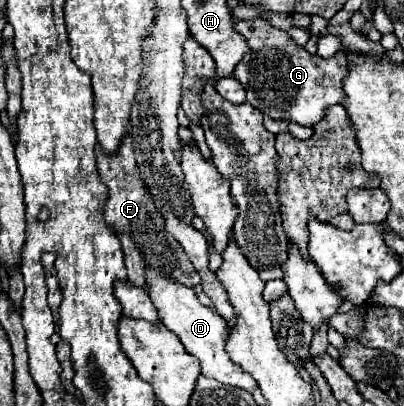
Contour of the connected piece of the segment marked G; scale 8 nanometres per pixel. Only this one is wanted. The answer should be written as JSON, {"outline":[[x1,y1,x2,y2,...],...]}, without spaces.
{"outline":[[253,18,233,24,251,48,233,70,233,76,247,90,247,102,271,118,297,122,301,126,315,126,331,104,341,104,345,98,343,80,347,76,347,58,337,52,333,58,311,56,303,46,287,40,287,34,273,28,269,22]]}

